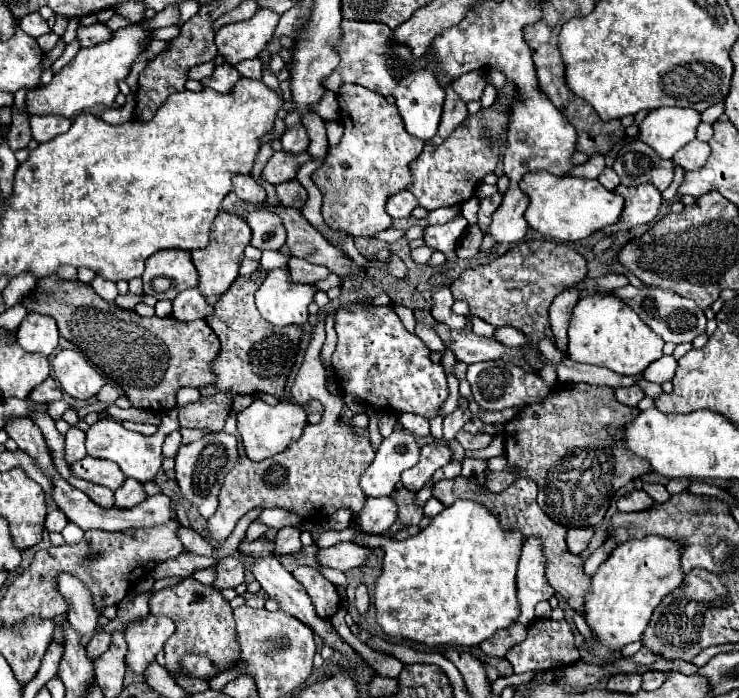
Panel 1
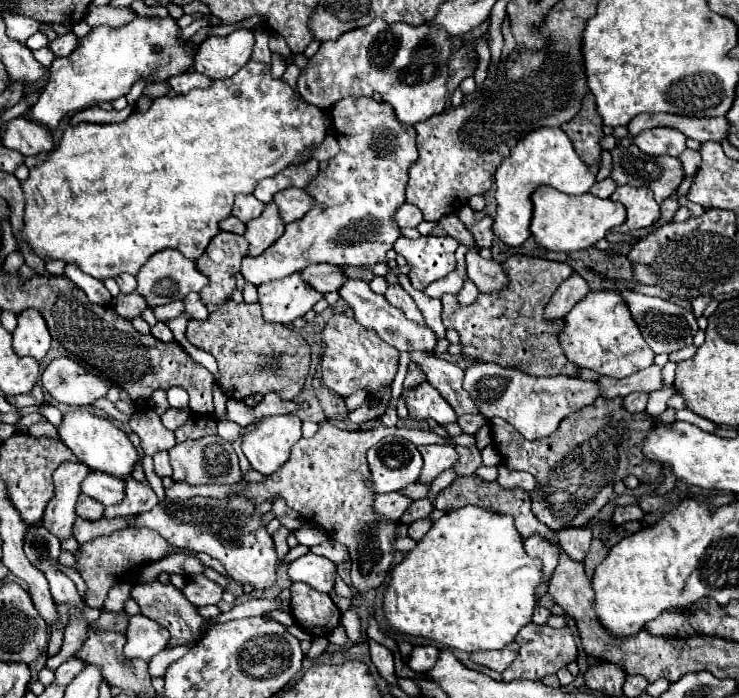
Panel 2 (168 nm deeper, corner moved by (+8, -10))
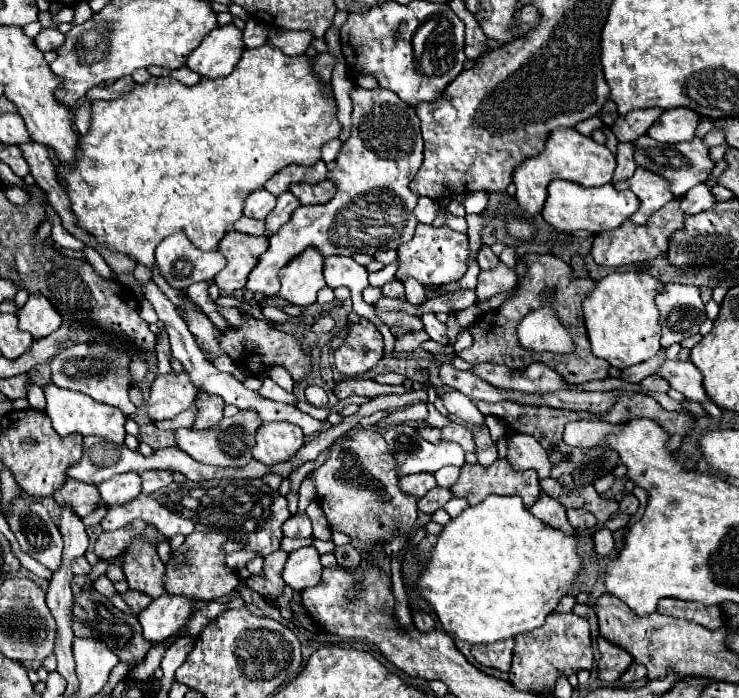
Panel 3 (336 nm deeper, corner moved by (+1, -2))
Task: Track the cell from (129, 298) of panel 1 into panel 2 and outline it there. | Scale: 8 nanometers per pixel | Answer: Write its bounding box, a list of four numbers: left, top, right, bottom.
[112,292,146,320]

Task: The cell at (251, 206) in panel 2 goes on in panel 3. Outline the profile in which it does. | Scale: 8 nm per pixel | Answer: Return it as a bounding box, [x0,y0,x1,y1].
[243,190,275,220]

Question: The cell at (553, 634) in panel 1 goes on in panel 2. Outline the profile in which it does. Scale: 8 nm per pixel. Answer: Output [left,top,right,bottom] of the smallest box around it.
[502,624,578,682]

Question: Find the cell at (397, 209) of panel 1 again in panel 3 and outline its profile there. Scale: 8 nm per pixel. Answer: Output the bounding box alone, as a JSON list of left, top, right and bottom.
[413,198,439,224]

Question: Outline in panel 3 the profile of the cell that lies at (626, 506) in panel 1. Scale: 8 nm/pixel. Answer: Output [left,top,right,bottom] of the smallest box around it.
[619,494,639,516]

